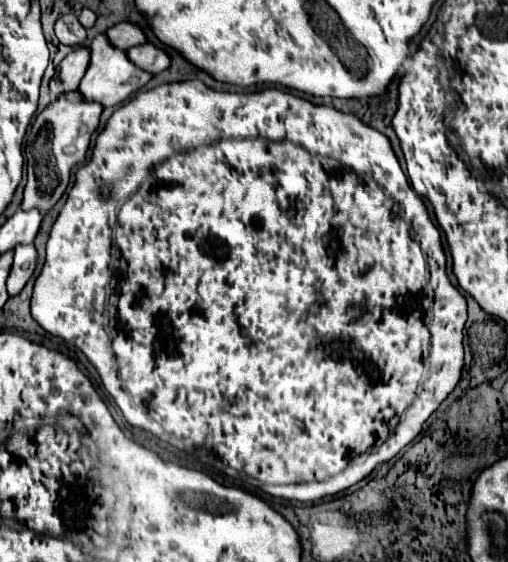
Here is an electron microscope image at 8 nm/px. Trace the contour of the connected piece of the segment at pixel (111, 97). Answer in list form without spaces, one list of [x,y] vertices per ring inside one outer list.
[[[96,34],[90,48],[92,48],[92,60],[90,60],[86,76],[82,78],[80,88],[78,88],[86,100],[96,100],[104,108],[116,106],[116,104],[128,100],[134,92],[142,90],[154,78],[154,76],[150,76],[150,72],[142,72],[142,70],[134,68],[134,64],[130,64],[130,60],[126,60],[126,52],[118,52],[118,48],[114,48],[110,44],[110,40],[106,40],[106,34]]]

